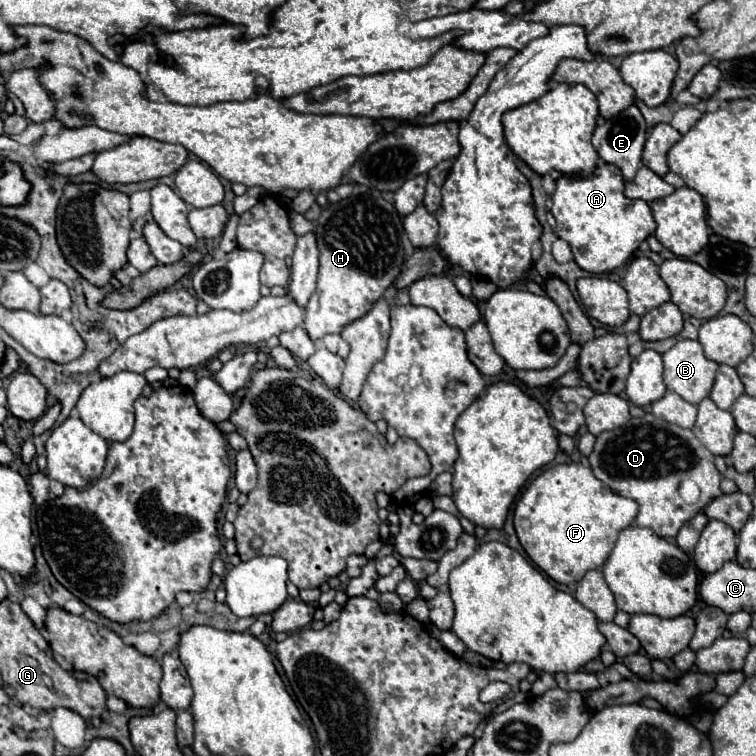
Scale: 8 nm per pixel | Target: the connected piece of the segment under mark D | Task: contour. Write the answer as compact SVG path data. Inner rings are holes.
M652 414L642 418L630 418L624 426L604 432L596 438L594 452L590 454L590 466L604 484L616 494L638 502L640 512L636 518L638 526L652 528L662 538L672 538L678 530L698 512L706 508L710 500L720 496L720 472L714 466L714 456L706 446L692 434L692 430L670 424ZM684 478L694 480L702 496L696 504L684 504L678 494L678 486Z

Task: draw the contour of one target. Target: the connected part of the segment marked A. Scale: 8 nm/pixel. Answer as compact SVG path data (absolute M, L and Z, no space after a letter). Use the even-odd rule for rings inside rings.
M599 165L588 178L562 175L556 180L550 212L556 218L556 234L572 248L574 262L592 274L610 272L630 260L638 246L656 230L652 210L644 200L624 196L624 178L616 166Z

